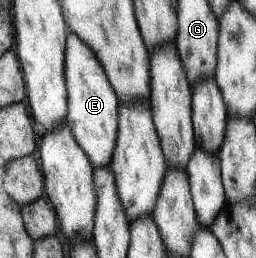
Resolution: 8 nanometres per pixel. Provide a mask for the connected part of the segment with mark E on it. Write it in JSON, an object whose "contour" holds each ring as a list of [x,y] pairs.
{"contour":[[[68,34],[64,54],[67,89],[66,124],[71,127],[75,141],[87,153],[94,169],[106,167],[110,165],[118,134],[119,99],[116,98],[99,59],[76,34]]]}

